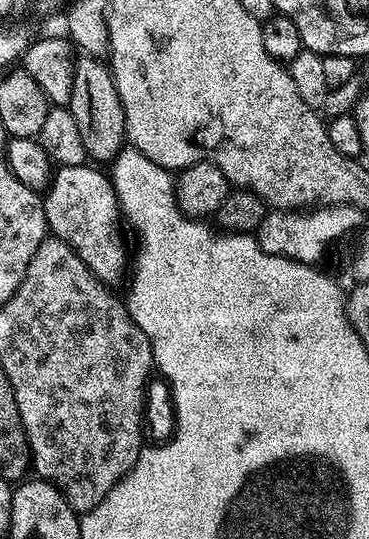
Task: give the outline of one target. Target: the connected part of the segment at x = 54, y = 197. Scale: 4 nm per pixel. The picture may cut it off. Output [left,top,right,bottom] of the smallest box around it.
[42,163,128,285]

